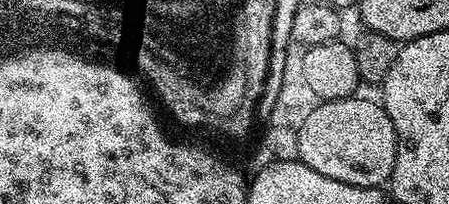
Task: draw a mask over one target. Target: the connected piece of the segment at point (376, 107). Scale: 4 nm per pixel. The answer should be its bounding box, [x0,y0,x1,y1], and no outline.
[297,99,397,187]

